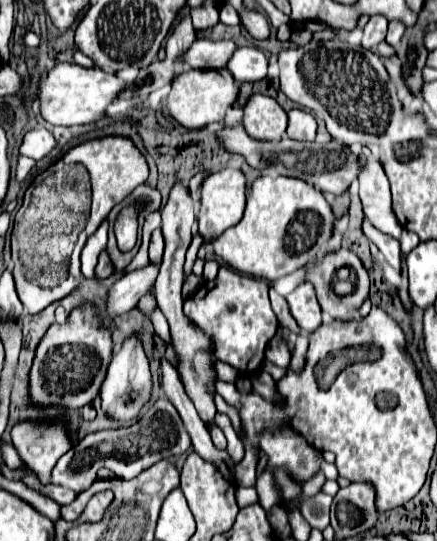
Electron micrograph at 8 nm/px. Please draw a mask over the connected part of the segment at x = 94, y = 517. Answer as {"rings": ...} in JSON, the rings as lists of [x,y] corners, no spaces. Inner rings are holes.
{"rings":[[[104,491],[104,493],[94,495],[78,521],[80,521],[80,523],[98,523],[98,521],[102,521],[106,509],[108,509],[110,503],[112,503],[112,499],[114,499],[114,497],[112,497],[110,491]]]}

